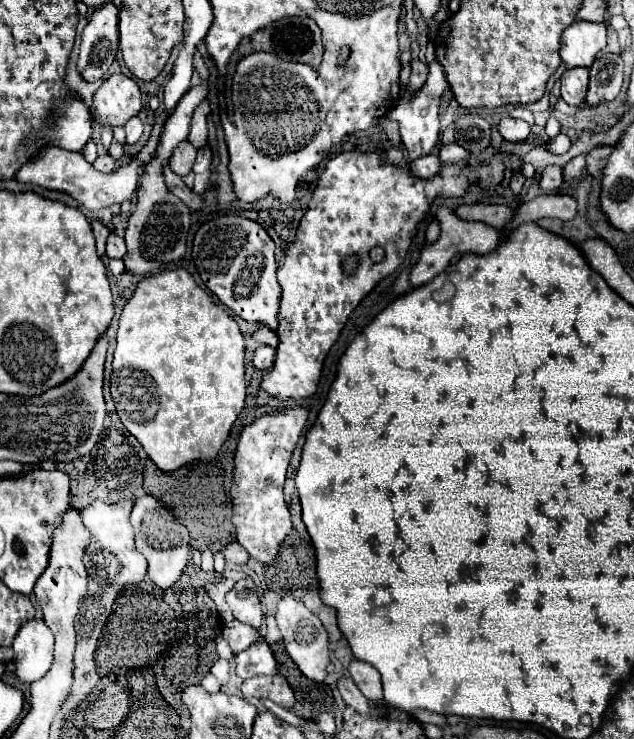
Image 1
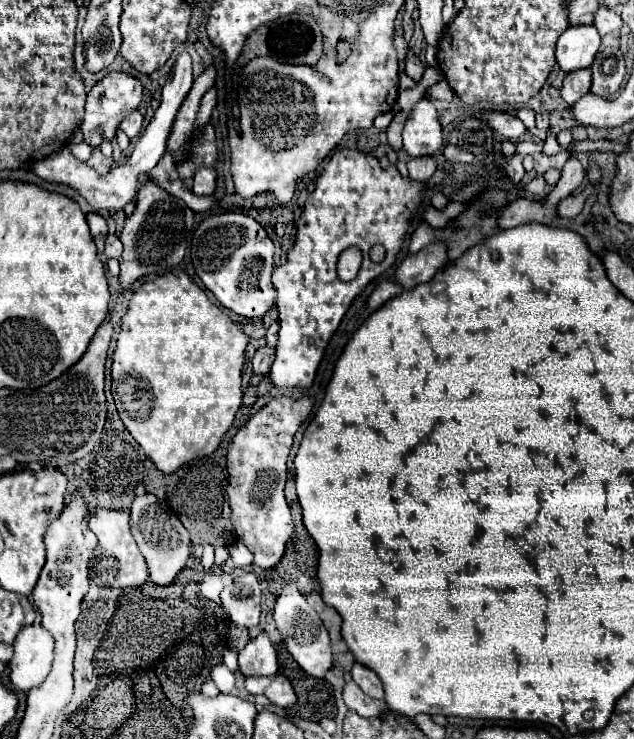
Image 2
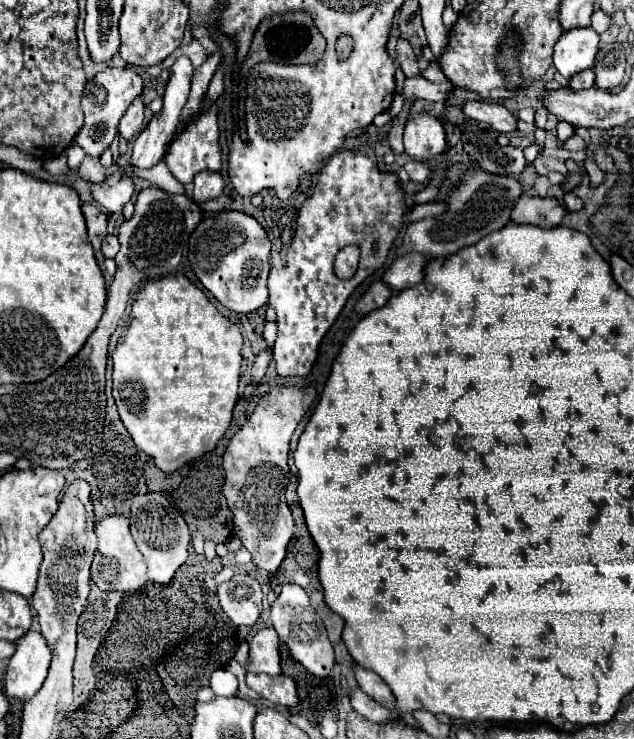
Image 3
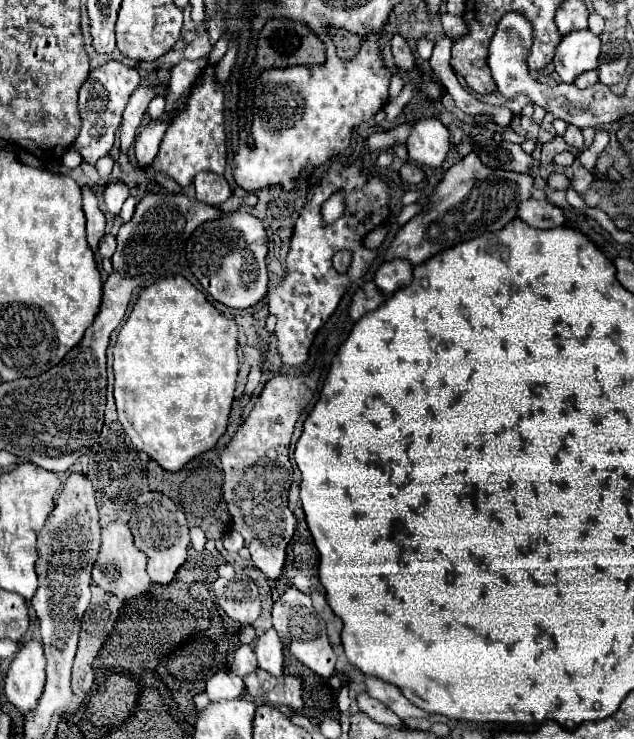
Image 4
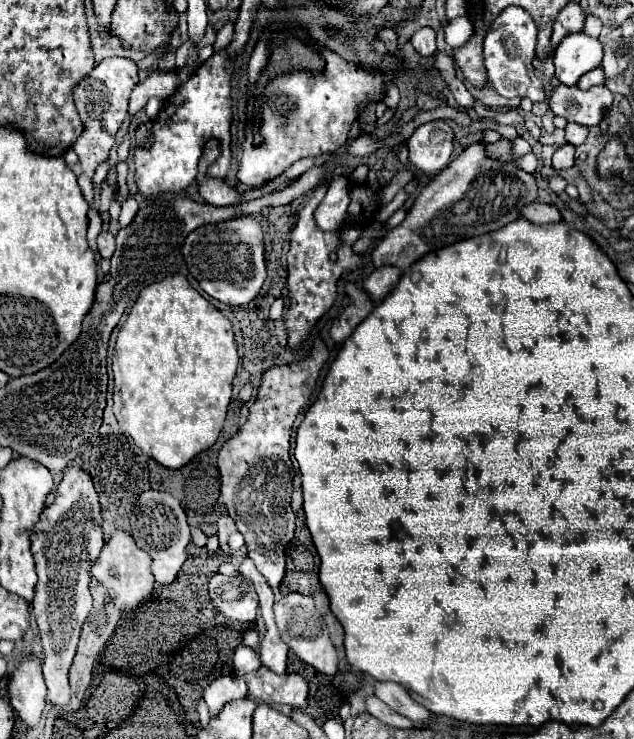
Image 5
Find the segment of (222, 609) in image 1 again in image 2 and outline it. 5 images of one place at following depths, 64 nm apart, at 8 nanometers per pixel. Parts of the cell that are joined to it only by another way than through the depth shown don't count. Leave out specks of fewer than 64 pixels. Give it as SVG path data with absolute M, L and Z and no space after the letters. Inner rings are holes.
M207 573L200 583L200 594L221 605L220 593L226 585L230 585L233 578L227 574L214 575Z

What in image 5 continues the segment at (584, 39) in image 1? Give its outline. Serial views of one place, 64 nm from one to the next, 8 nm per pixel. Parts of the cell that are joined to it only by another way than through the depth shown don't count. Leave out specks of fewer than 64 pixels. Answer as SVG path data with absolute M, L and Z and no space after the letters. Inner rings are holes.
M584 32L572 34L560 42L554 52L556 78L564 86L576 86L580 76L598 68L602 62L602 44Z

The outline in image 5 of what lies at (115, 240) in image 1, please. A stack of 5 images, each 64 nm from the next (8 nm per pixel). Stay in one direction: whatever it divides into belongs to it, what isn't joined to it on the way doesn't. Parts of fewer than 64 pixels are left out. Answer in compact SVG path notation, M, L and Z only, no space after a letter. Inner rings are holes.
M102 232L98 238L98 252L102 258L110 258L114 254L114 236L110 232Z

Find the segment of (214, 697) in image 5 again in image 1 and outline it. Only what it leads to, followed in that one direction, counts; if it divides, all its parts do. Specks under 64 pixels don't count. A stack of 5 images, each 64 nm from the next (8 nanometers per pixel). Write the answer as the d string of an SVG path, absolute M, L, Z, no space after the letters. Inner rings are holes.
M218 660L218 662L214 662L214 666L212 666L212 674L218 678L218 682L224 686L224 684L228 684L228 680L230 680L230 664L226 662L226 660Z

